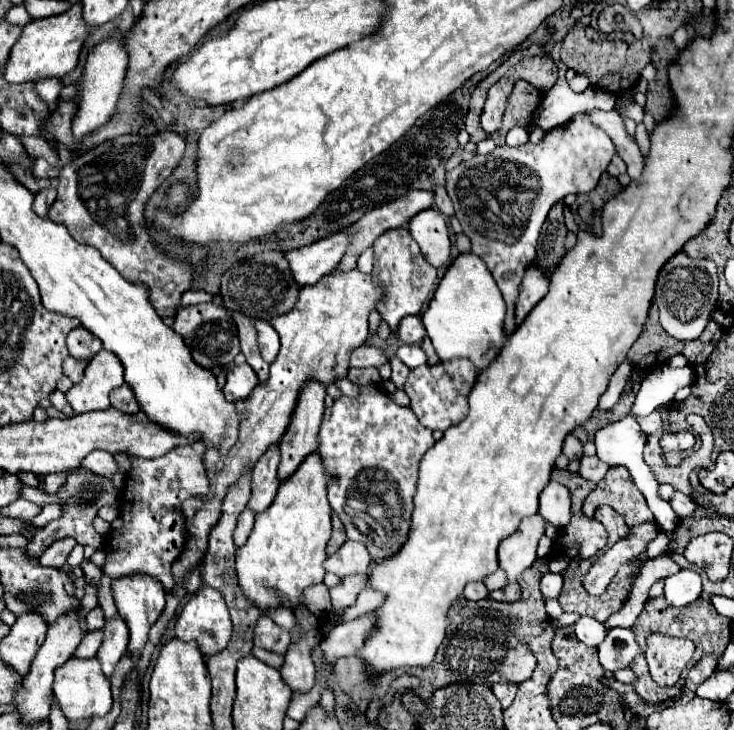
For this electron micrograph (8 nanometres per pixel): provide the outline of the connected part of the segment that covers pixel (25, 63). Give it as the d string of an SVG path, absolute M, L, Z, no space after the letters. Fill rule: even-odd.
M81 3L73 5L69 11L61 15L29 21L23 27L23 33L19 41L13 45L11 55L7 59L7 65L3 69L5 81L15 85L15 83L37 83L49 77L61 79L63 75L75 69L85 37L87 37L87 27L81 17Z

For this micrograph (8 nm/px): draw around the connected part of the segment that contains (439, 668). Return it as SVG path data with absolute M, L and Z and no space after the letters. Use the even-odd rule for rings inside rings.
M537 559L531 569L525 571L519 581L523 595L515 603L497 603L493 599L473 603L465 597L453 603L449 611L447 635L435 655L435 661L425 669L411 669L411 673L421 679L421 687L415 691L417 697L429 701L437 689L453 683L481 683L491 687L499 681L515 685L527 681L535 671L537 659L525 643L525 637L541 635L549 623L545 601L539 591L539 581L545 571L549 571L547 559Z

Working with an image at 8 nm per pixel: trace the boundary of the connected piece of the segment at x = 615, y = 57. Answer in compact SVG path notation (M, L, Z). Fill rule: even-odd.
M575 23L565 35L561 47L563 63L577 73L585 73L593 87L597 87L607 73L621 71L627 53L625 41L601 41L595 33L593 27Z

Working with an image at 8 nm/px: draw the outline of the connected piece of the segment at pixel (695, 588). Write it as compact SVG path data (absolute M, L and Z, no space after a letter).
M681 569L665 579L665 599L671 607L685 607L701 597L701 575L693 569Z

